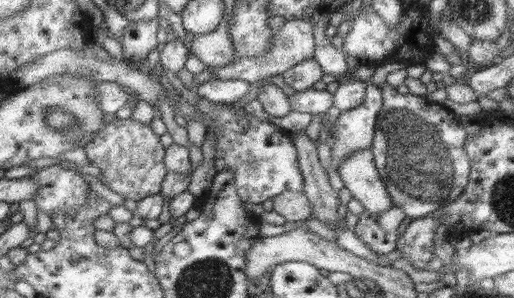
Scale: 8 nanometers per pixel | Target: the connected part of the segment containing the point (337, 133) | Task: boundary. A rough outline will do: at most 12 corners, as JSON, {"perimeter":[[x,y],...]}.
{"perimeter":[[369,84],[359,106],[340,112],[323,148],[336,169],[370,148],[381,89]]}

